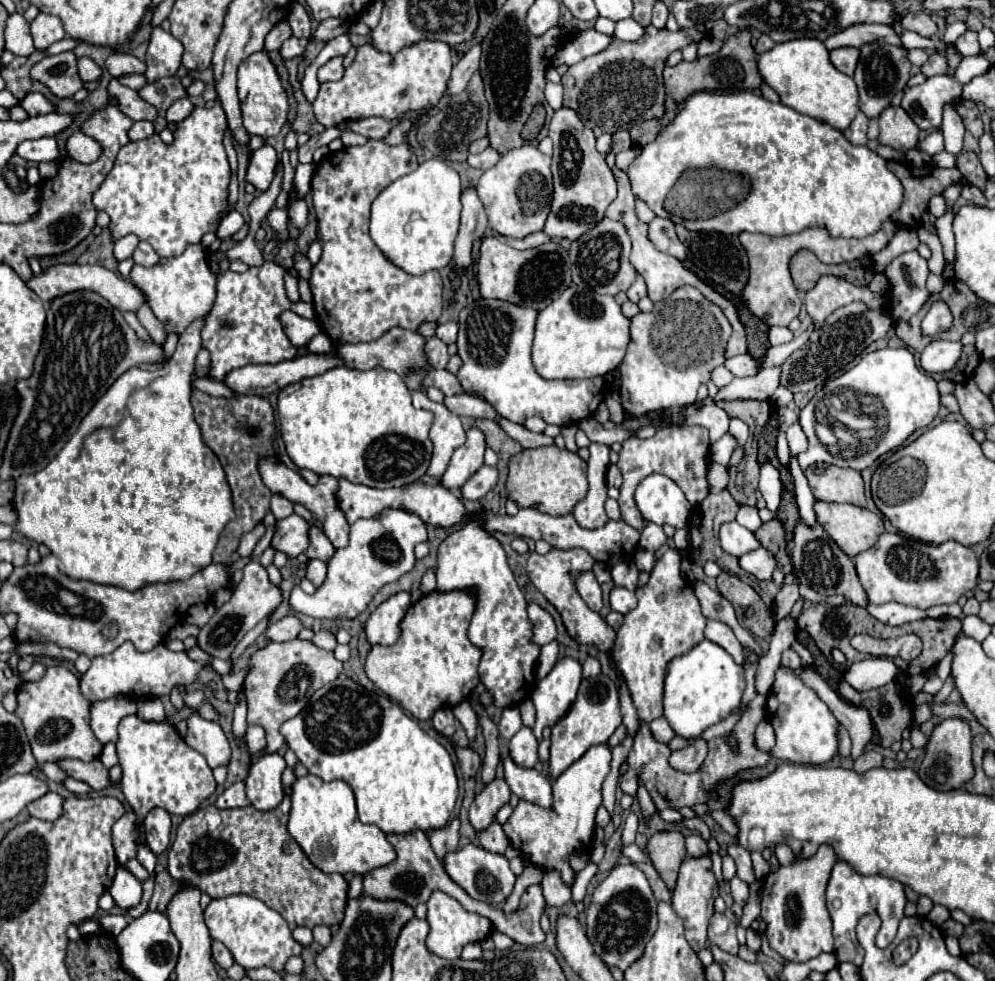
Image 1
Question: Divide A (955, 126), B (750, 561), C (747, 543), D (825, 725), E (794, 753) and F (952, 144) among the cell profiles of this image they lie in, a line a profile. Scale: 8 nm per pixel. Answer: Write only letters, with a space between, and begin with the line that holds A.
A F
B
C
D E

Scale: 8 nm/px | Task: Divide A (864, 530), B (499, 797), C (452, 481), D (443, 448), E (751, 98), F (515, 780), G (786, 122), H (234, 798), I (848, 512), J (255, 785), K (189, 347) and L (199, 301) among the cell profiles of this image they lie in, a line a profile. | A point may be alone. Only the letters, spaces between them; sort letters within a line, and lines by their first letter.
A I
B
C
D
E G
F
H
J
K
L

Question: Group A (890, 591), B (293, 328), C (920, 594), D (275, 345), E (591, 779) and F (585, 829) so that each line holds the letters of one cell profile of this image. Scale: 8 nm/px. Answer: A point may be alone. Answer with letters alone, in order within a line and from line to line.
A C
B
D
E F

